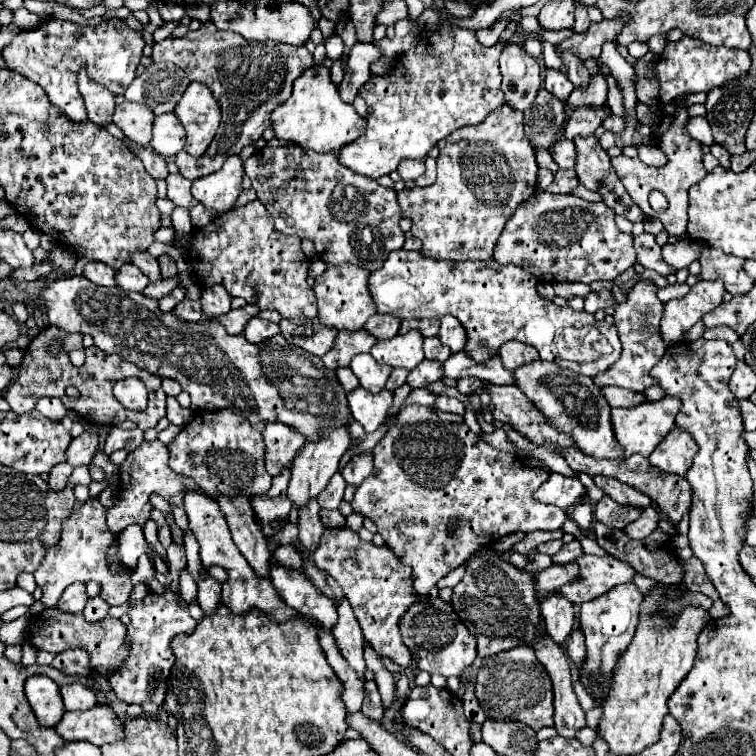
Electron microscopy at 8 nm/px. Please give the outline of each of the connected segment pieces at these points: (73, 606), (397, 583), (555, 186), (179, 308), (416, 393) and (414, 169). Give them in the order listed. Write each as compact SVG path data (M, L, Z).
M71 584L59 600L59 610L63 610L63 612L83 612L87 598L89 596L85 592L85 584Z
M327 528L319 546L311 552L311 560L319 570L325 570L329 576L333 576L343 588L343 594L347 596L371 648L383 658L391 658L399 666L409 666L413 658L399 636L397 622L407 606L417 600L411 568L405 566L389 546L363 542L351 528Z
M573 168L557 170L551 186L545 192L551 192L551 194L569 194L577 184L579 184L579 178L577 178L577 172Z
M183 300L183 302L179 302L179 304L171 310L171 314L179 316L179 318L183 318L183 320L187 320L187 322L199 322L201 316L203 316L203 312L201 312L201 302L199 302L199 300Z
M415 388L403 404L419 404L419 406L431 406L435 402L435 394L431 394L429 390L425 388Z
M405 158L399 168L397 168L399 176L403 180L415 180L419 178L423 172L425 172L425 158L419 158L419 160L411 160L411 158Z

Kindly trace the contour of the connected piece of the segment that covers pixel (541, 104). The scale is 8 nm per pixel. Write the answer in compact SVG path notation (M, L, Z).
M541 88L539 96L535 98L535 104L531 104L531 108L527 108L525 112L523 126L527 132L527 140L533 146L549 148L551 140L555 140L557 132L561 130L563 120L565 116L561 100L555 100L555 94Z

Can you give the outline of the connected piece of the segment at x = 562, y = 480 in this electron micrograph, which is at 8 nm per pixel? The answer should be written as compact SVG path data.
M551 472L549 480L541 484L541 488L535 492L535 498L543 504L555 504L565 512L569 512L585 498L585 494L587 490L579 482L579 478Z

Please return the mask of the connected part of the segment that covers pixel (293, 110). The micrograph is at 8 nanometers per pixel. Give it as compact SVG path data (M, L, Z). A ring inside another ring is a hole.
M327 66L307 68L293 84L293 94L287 104L275 108L273 128L275 136L281 140L291 140L301 148L315 152L335 152L343 144L355 140L363 134L365 120L355 112L351 104L345 104L339 96L339 86L331 80Z

